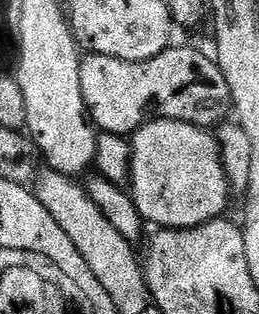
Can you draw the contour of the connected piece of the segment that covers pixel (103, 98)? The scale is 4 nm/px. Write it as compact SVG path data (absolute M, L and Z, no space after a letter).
M176 48L164 49L154 59L145 61L114 59L110 55L97 53L88 53L81 60L82 99L86 103L93 126L100 133L116 133L120 137L128 137L137 133L147 121L181 121L197 125L199 129L211 130L227 118L224 117L227 113L229 116L232 96L226 83L226 75L222 75L219 65L209 54L207 57L196 49Z

